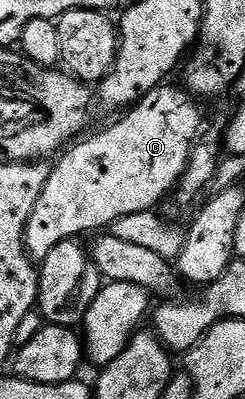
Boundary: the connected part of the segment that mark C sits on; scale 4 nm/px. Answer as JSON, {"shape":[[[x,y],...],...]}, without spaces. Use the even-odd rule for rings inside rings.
{"shape":[[[169,86],[151,89],[118,123],[90,139],[74,142],[58,163],[52,164],[47,185],[27,221],[25,249],[30,259],[45,259],[55,245],[81,237],[84,231],[112,228],[119,217],[160,208],[160,203],[174,194],[189,167],[205,115],[200,102],[184,86]]]}

